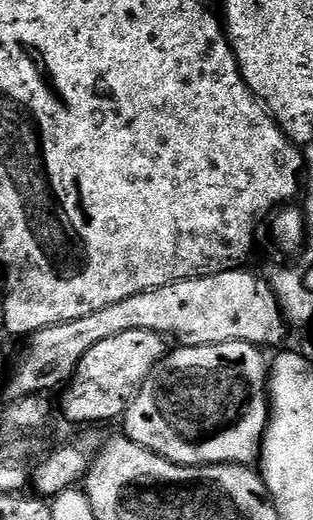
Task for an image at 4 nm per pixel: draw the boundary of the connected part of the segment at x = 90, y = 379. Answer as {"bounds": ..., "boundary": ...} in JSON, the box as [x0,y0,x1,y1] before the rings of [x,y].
{"bounds":[60,332,165,424],"boundary":[[[127,332],[91,348],[76,367],[76,373],[72,375],[70,383],[63,389],[64,397],[60,400],[60,408],[64,411],[65,418],[72,424],[104,424],[107,420],[119,421],[128,411],[128,404],[140,387],[157,371],[159,364],[156,363],[164,356],[164,344],[165,341],[155,332]]]}

